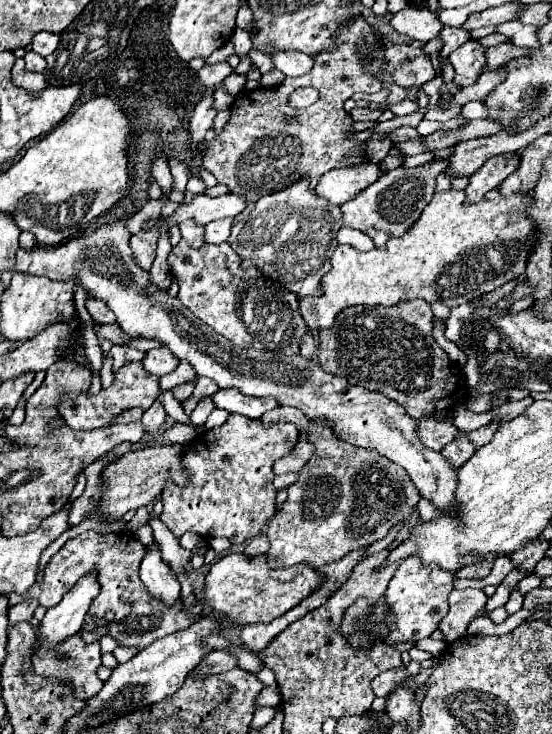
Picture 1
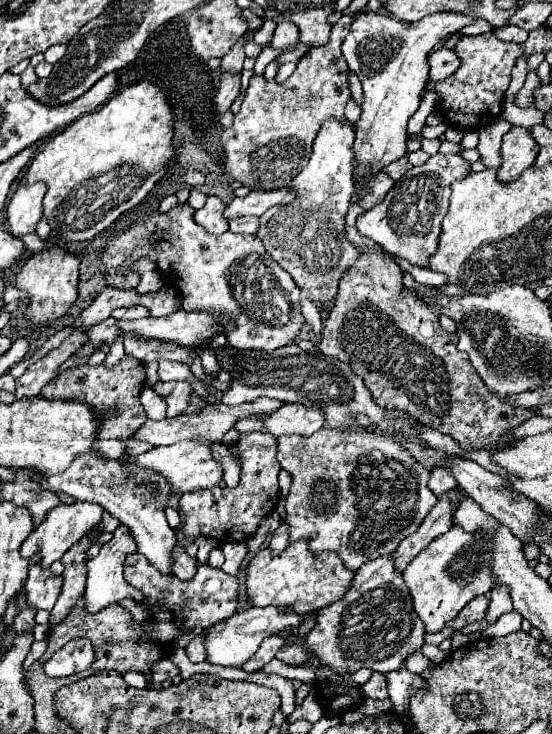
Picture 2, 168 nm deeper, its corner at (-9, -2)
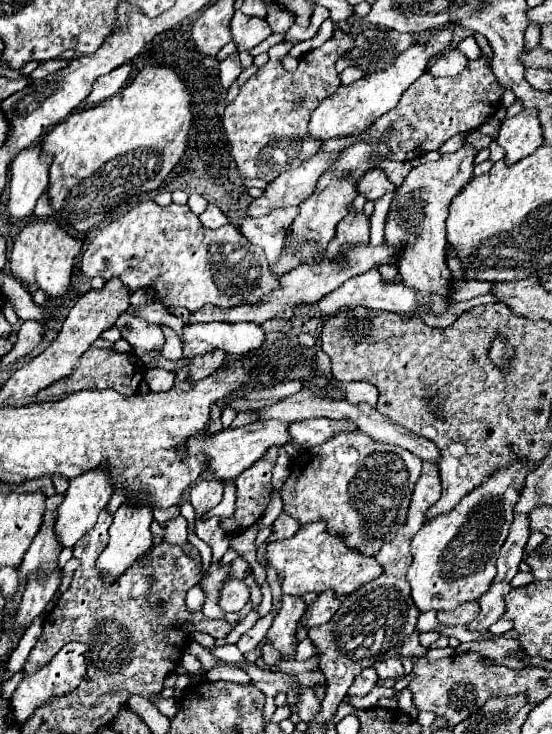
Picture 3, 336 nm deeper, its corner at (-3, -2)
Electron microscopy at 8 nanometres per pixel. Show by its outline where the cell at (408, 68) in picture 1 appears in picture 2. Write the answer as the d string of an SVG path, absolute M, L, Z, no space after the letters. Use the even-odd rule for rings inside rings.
M441 48L429 54L429 80L445 80L451 74L455 74L455 70L461 66L459 56L449 50L449 48Z

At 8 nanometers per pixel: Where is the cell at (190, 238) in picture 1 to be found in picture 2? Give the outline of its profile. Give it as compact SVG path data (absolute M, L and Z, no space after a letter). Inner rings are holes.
M207 196L205 206L195 212L195 222L201 224L209 234L223 234L229 230L229 220L223 218L223 202L217 196Z

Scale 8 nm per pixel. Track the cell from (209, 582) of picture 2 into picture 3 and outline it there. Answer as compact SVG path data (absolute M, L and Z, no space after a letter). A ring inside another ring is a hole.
M225 580L219 592L219 606L225 612L239 612L249 600L249 588L243 580Z

